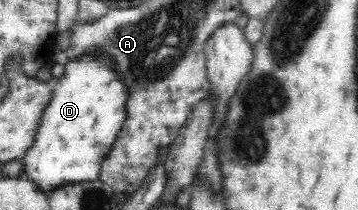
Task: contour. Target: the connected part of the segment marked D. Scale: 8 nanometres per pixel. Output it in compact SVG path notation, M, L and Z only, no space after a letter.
M90 53L74 61L69 59L65 65L64 74L58 79L52 91L51 100L43 111L35 140L21 160L22 175L32 181L44 194L53 192L62 185L100 179L102 162L106 159L126 117L125 89L126 86L122 85L122 80L113 69L109 57Z

